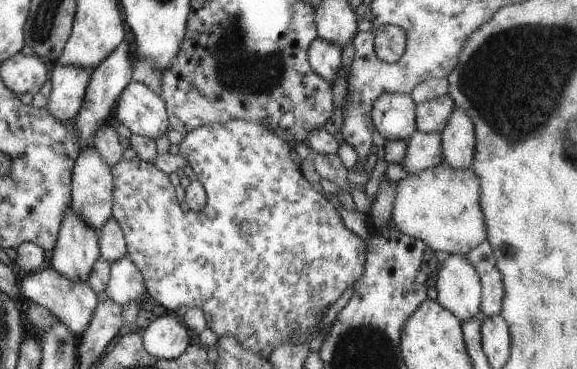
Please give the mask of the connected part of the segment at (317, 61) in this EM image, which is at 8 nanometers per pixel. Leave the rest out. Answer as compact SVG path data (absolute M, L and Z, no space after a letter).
M319 37L311 43L308 50L308 61L312 71L331 85L338 75L341 59L342 49Z

